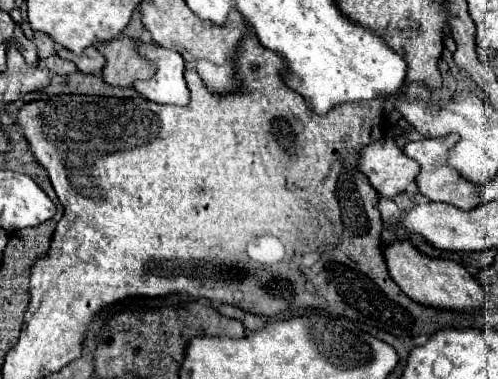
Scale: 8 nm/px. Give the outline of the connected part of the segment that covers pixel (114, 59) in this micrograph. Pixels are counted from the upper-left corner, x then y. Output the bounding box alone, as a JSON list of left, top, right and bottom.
[97,37,155,87]

